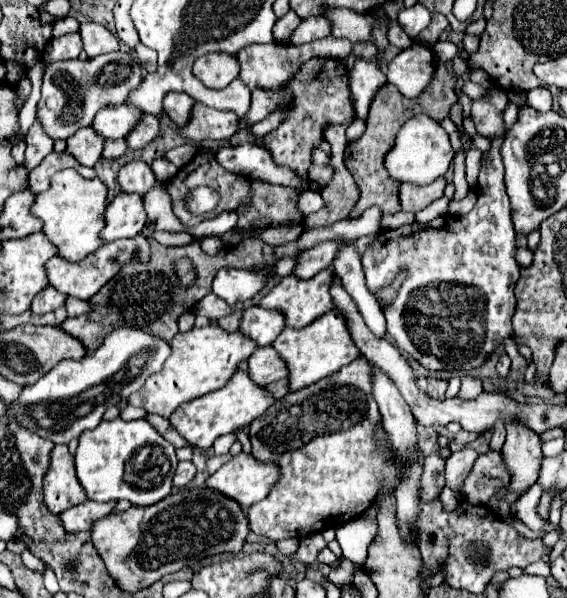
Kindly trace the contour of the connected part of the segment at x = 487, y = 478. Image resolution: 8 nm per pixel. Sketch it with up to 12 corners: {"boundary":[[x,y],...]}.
{"boundary":[[502,452],[480,454],[460,494],[488,504],[510,484]]}

